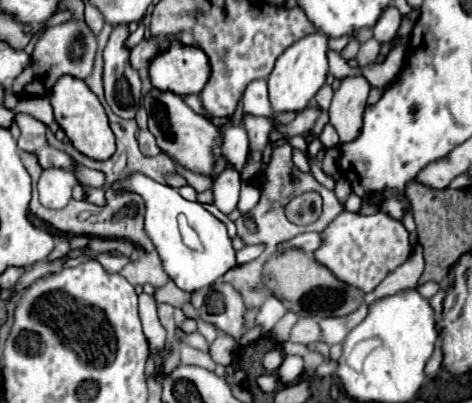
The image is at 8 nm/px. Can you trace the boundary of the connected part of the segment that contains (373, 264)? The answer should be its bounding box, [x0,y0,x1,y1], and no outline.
[314,210,412,292]

